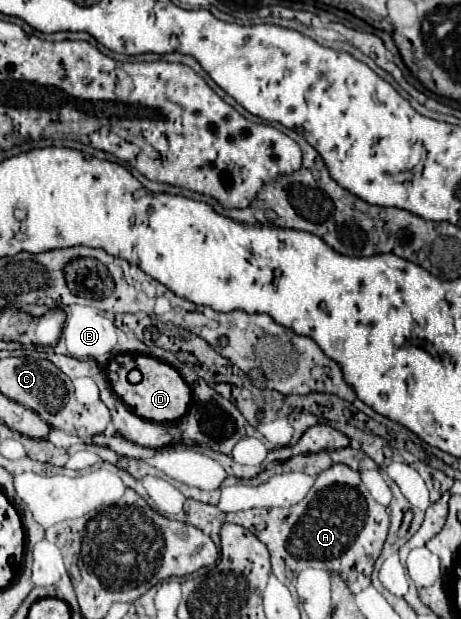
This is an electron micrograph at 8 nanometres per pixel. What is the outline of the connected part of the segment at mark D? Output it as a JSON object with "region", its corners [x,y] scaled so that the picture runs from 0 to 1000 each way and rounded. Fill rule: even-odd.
{"region":[[[258,574],[249,577],[236,590],[232,590],[232,609],[249,628],[249,635],[302,670],[315,674],[323,680],[341,680],[341,683],[358,683],[358,680],[380,680],[393,670],[401,670],[406,654],[414,648],[414,628],[406,625],[406,619],[397,616],[397,609],[384,603],[384,596],[375,596],[371,590],[332,580],[323,574]],[[284,596],[302,596],[310,603],[306,619],[289,622],[275,616],[275,603]]]}

